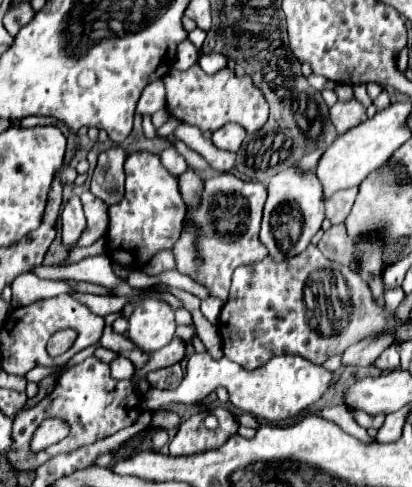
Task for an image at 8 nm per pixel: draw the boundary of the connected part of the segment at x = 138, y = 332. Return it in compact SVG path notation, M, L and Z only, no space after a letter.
M142 300L128 318L128 338L148 354L168 346L174 332L174 310L160 300Z

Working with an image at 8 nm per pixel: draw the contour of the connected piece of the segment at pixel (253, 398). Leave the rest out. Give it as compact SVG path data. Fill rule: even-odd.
M204 352L204 354L192 354L188 358L186 376L176 390L150 388L144 396L144 408L156 410L160 406L168 408L172 402L200 402L210 392L224 386L230 394L230 402L236 408L240 408L242 412L248 412L260 420L278 422L278 420L292 418L292 416L304 412L310 404L318 402L330 388L332 378L334 378L334 372L330 372L314 362L308 362L306 358L276 356L256 370L244 370L242 366L236 366L236 362L230 362L228 358L214 360L208 352Z

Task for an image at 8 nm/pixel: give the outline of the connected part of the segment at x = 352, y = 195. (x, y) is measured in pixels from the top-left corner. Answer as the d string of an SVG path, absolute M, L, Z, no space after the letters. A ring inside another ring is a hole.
M348 188L348 190L340 190L336 192L328 202L326 202L326 218L332 220L332 224L340 224L344 222L344 218L350 214L352 204L356 200L358 188Z

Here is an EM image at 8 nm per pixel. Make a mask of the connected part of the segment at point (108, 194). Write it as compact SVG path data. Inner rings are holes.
M112 146L98 156L98 166L92 176L92 194L108 206L120 202L124 196L124 160L126 152L120 146Z

